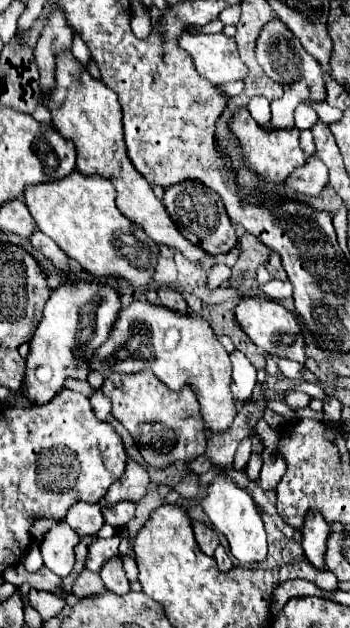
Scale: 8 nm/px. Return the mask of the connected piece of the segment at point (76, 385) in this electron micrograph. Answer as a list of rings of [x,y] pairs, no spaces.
[[[67,378],[65,381],[65,387],[70,390],[79,392],[87,398],[89,398],[94,393],[94,390],[87,382],[87,380],[75,380],[75,378]]]

